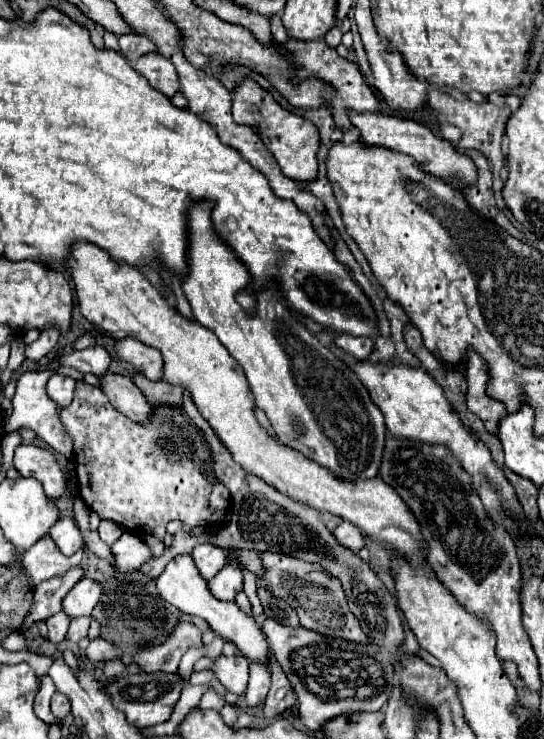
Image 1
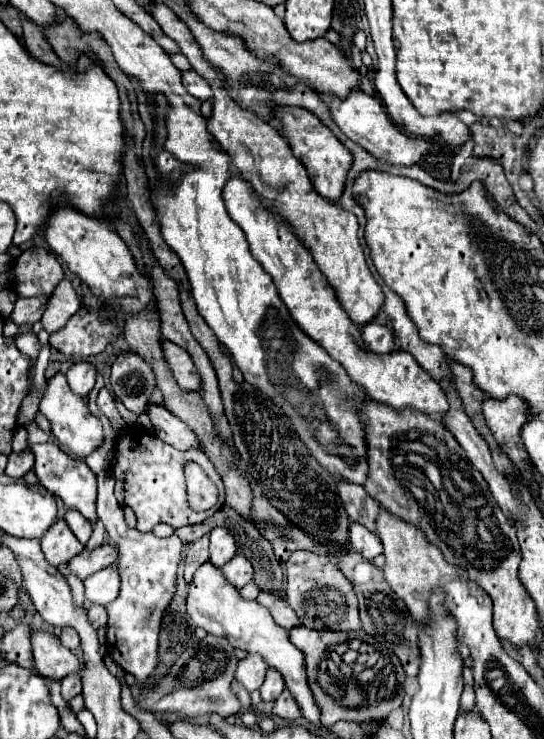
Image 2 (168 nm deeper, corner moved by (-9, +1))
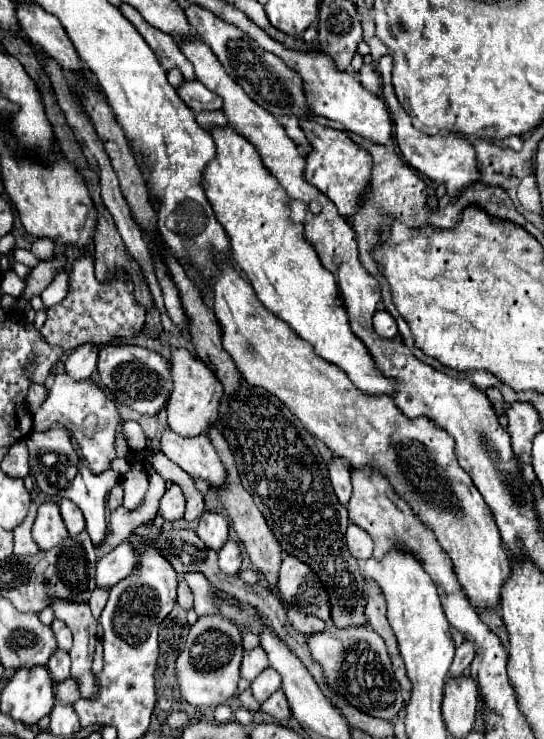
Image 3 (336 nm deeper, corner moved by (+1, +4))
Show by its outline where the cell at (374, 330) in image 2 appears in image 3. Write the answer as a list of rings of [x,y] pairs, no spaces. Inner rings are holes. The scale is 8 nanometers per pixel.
[[[380,310],[374,314],[372,318],[372,324],[374,324],[374,330],[378,336],[382,338],[394,338],[398,334],[398,328],[396,328],[396,322],[394,318],[386,312],[386,310]]]

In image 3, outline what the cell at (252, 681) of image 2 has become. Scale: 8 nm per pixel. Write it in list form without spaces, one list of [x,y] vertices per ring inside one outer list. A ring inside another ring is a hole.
[[[262,648],[244,650],[244,658],[242,658],[242,666],[240,666],[242,678],[254,680],[264,668],[268,668],[268,658],[266,658],[266,652],[262,652]]]

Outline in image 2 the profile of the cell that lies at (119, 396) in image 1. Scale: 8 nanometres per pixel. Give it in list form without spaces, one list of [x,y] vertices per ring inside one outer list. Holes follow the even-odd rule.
[[[148,405],[146,415],[152,419],[154,435],[162,439],[164,443],[172,445],[174,449],[182,449],[182,451],[188,451],[188,449],[202,451],[200,441],[194,435],[194,431],[186,423],[182,423],[178,417],[174,417],[168,409],[158,407],[158,405]]]

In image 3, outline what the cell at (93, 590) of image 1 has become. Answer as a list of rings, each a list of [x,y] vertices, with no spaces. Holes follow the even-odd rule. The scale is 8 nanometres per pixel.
[[[128,542],[120,544],[120,548],[114,548],[108,556],[100,558],[96,564],[96,586],[98,588],[112,588],[118,584],[128,572],[136,568],[136,552],[132,552],[132,546]]]

